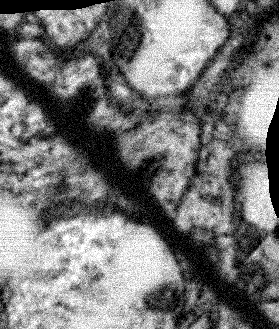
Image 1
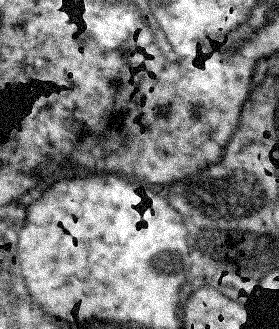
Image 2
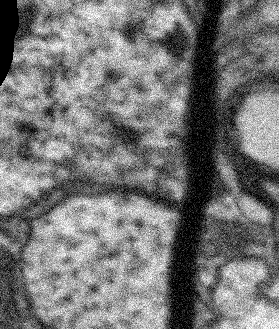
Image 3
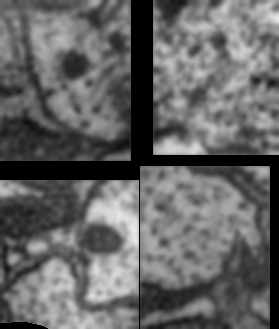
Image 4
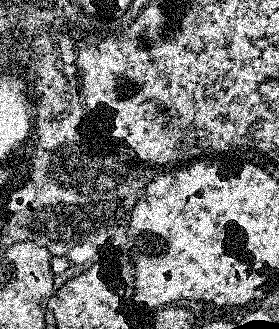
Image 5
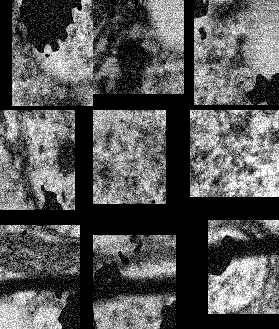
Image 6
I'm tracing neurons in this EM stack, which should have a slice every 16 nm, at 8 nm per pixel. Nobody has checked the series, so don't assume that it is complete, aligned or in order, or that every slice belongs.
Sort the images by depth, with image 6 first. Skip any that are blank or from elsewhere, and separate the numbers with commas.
6, 5, 1, 4, 3, 2

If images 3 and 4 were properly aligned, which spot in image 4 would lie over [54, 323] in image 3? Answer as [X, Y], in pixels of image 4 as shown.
[199, 280]

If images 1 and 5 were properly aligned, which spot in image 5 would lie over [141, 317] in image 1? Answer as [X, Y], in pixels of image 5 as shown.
[170, 263]

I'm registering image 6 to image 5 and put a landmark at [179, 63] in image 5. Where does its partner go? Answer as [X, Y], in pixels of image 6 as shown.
[119, 119]

